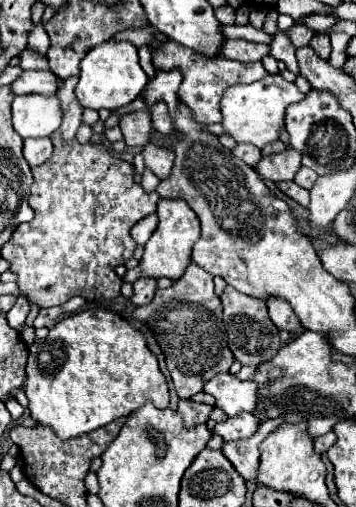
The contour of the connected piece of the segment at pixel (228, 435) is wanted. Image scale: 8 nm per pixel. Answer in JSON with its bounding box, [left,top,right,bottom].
[215,412,259,442]

